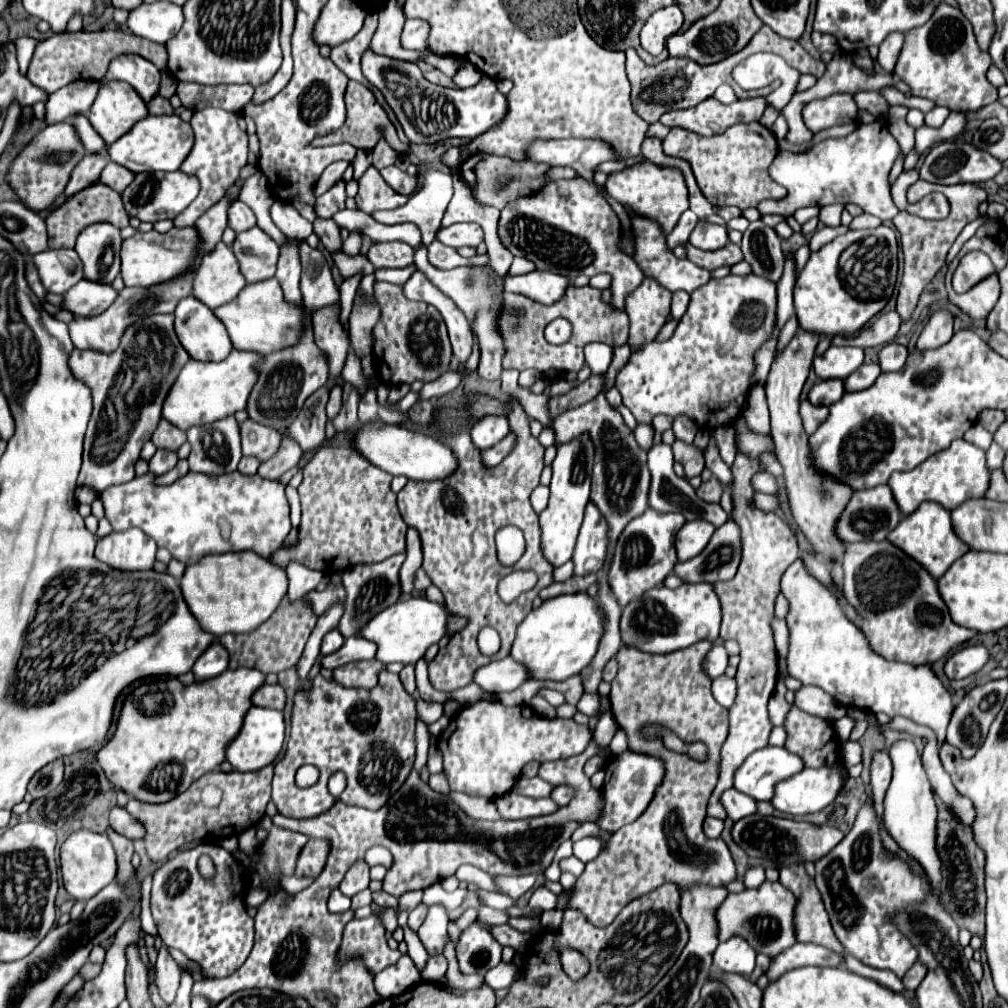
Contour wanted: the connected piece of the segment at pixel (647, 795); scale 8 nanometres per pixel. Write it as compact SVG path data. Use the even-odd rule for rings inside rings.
M625 750L613 756L605 766L605 786L603 786L605 804L597 818L599 830L615 834L625 824L635 822L647 810L647 804L651 804L659 788L659 782L663 782L663 776L665 776L665 764L657 756L635 752L635 750Z

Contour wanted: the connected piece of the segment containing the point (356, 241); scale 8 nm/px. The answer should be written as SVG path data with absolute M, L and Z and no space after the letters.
M351 232L349 238L343 242L343 252L345 254L359 254L361 250L361 232Z

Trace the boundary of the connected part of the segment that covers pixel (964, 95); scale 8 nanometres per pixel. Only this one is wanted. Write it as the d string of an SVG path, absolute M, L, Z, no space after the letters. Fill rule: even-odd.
M943 2L927 24L905 34L905 44L893 72L911 88L913 96L929 98L953 112L969 112L997 100L997 88L985 76L989 66L991 56L979 48L971 22L959 8Z

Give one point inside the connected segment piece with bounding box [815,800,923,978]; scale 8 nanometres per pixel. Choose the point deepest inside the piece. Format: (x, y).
(861, 884)

